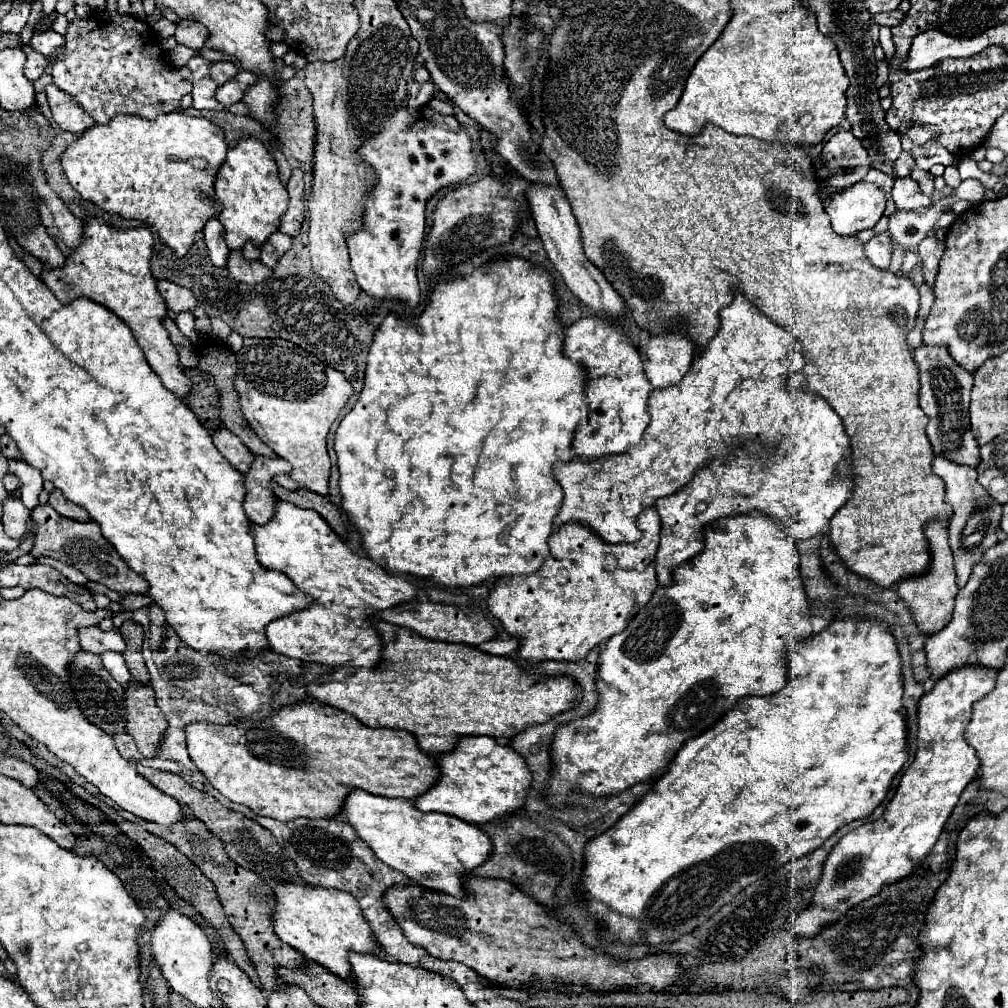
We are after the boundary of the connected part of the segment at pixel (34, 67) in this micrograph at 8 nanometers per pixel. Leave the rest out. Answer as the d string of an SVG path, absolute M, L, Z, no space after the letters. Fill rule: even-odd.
M25 44L23 46L23 52L27 56L27 62L25 62L25 78L27 80L37 80L43 72L45 72L45 66L47 66L47 60L43 54L35 52L31 48L31 44Z

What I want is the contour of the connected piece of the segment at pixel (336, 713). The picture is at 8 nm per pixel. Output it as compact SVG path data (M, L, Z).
M315 700L283 706L259 722L251 718L225 726L213 722L191 722L185 728L185 734L191 760L215 790L233 802L245 804L259 816L269 816L281 822L299 816L335 816L351 788L361 788L369 794L387 798L413 800L437 780L435 760L421 752L413 734L405 730L377 730L363 726L355 716Z

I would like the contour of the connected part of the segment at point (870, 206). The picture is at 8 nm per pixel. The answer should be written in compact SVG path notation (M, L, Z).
M859 182L855 188L825 200L825 210L839 236L857 236L879 222L885 210L885 194L875 184Z

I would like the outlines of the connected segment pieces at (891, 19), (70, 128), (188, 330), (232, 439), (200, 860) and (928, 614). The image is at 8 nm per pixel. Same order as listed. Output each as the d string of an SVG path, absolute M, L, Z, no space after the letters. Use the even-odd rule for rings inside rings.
M893 10L891 14L877 14L877 16L873 16L873 22L875 24L879 24L879 26L897 26L901 20L903 20L903 12L899 12L899 10Z
M49 84L45 88L45 94L53 112L53 120L59 124L61 130L81 134L85 128L91 128L95 124L95 120L83 108L79 108L79 104L75 104L75 100L71 100L69 94L61 92L55 84Z
M179 312L179 314L175 316L175 324L177 324L177 328L179 328L185 336L189 336L191 340L197 338L197 330L195 330L195 314L193 314L193 312Z
M219 426L215 432L213 432L213 444L217 446L217 450L243 474L247 472L247 468L251 466L251 460L253 460L253 454L247 450L247 446L235 436L231 434L227 428Z
M129 814L129 820L135 820L139 826L143 826L147 832L161 836L163 840L171 842L179 852L183 852L213 884L217 890L217 898L223 906L223 912L229 918L229 924L233 926L233 930L241 936L247 956L251 958L257 974L259 974L259 982L263 986L263 990L275 990L275 980L277 980L277 966L293 966L299 968L303 966L303 956L299 952L295 952L295 948L291 948L289 944L285 944L285 952L275 952L279 948L283 948L283 942L275 936L275 930L271 928L271 908L273 908L273 892L269 888L269 884L265 884L255 872L241 868L239 864L235 864L223 850L223 844L217 840L215 834L211 834L207 830L207 826L197 820L195 816L185 816L181 822L175 822L171 826L161 826L157 822L147 822L147 820L139 820L135 816Z
M929 522L925 526L925 536L927 536L927 540L931 544L933 564L931 564L931 568L929 568L927 574L901 580L897 584L897 594L909 606L909 610L913 614L913 620L917 624L917 630L921 634L925 634L925 636L931 636L931 634L939 632L941 628L945 628L949 624L951 614L953 614L953 606L955 606L957 584L955 584L953 556L951 556L949 542L947 542L947 530L939 522Z

